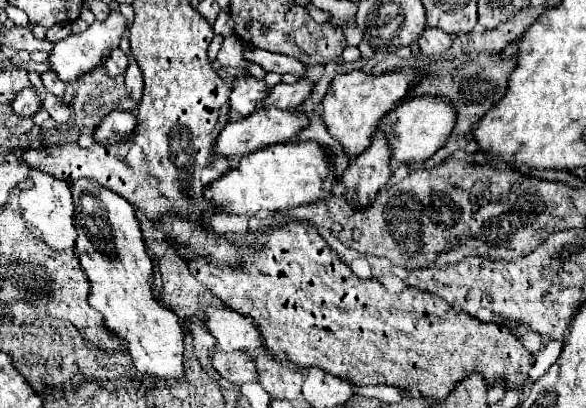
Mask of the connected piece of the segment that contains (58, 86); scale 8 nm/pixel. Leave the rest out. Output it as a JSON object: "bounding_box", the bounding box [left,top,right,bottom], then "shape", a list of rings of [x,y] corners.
{"bounding_box":[41,71,65,97],"shape":[[[47,71],[47,73],[41,73],[41,81],[45,85],[45,89],[57,97],[63,97],[65,93],[65,83],[61,79],[57,79],[57,75],[53,75],[53,71]]]}

